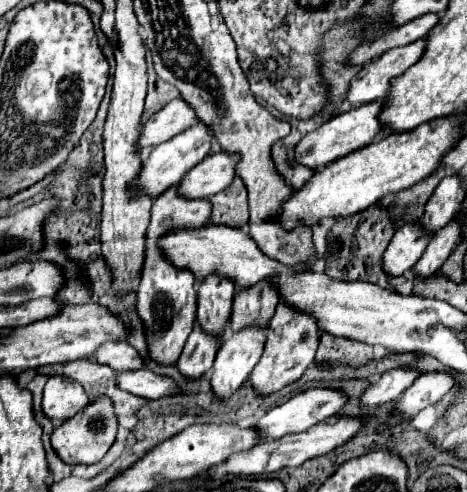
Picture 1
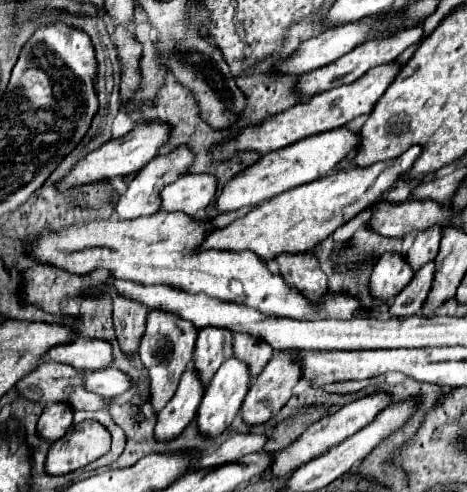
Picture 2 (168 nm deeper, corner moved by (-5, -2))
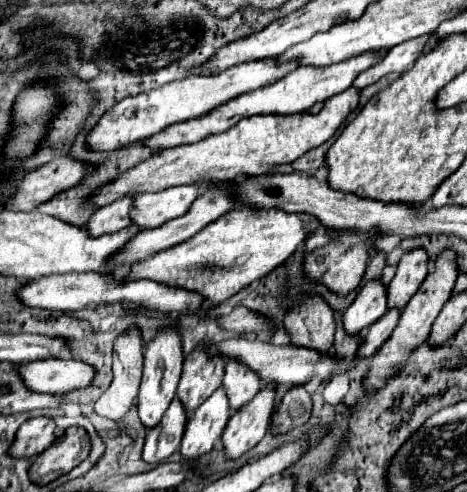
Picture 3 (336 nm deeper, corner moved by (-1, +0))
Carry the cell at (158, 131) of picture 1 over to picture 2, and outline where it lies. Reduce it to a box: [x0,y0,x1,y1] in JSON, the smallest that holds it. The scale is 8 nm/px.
[55,122,169,192]

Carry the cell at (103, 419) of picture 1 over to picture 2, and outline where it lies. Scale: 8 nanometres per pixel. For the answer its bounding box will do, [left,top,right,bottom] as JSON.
[45,420,109,476]

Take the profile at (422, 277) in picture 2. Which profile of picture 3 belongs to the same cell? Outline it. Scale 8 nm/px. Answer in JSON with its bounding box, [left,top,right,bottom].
[359,308,401,358]

